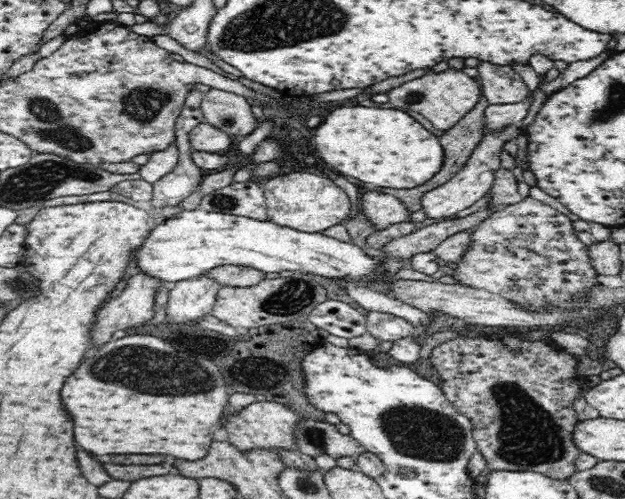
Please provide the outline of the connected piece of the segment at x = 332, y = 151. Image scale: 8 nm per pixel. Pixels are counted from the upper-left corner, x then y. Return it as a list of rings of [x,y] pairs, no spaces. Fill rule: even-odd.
[[[343,106],[333,110],[321,124],[315,128],[315,146],[321,152],[323,160],[345,176],[353,176],[373,188],[396,191],[415,188],[427,182],[444,165],[444,150],[429,130],[425,130],[417,120],[401,110],[379,110],[365,106]]]

